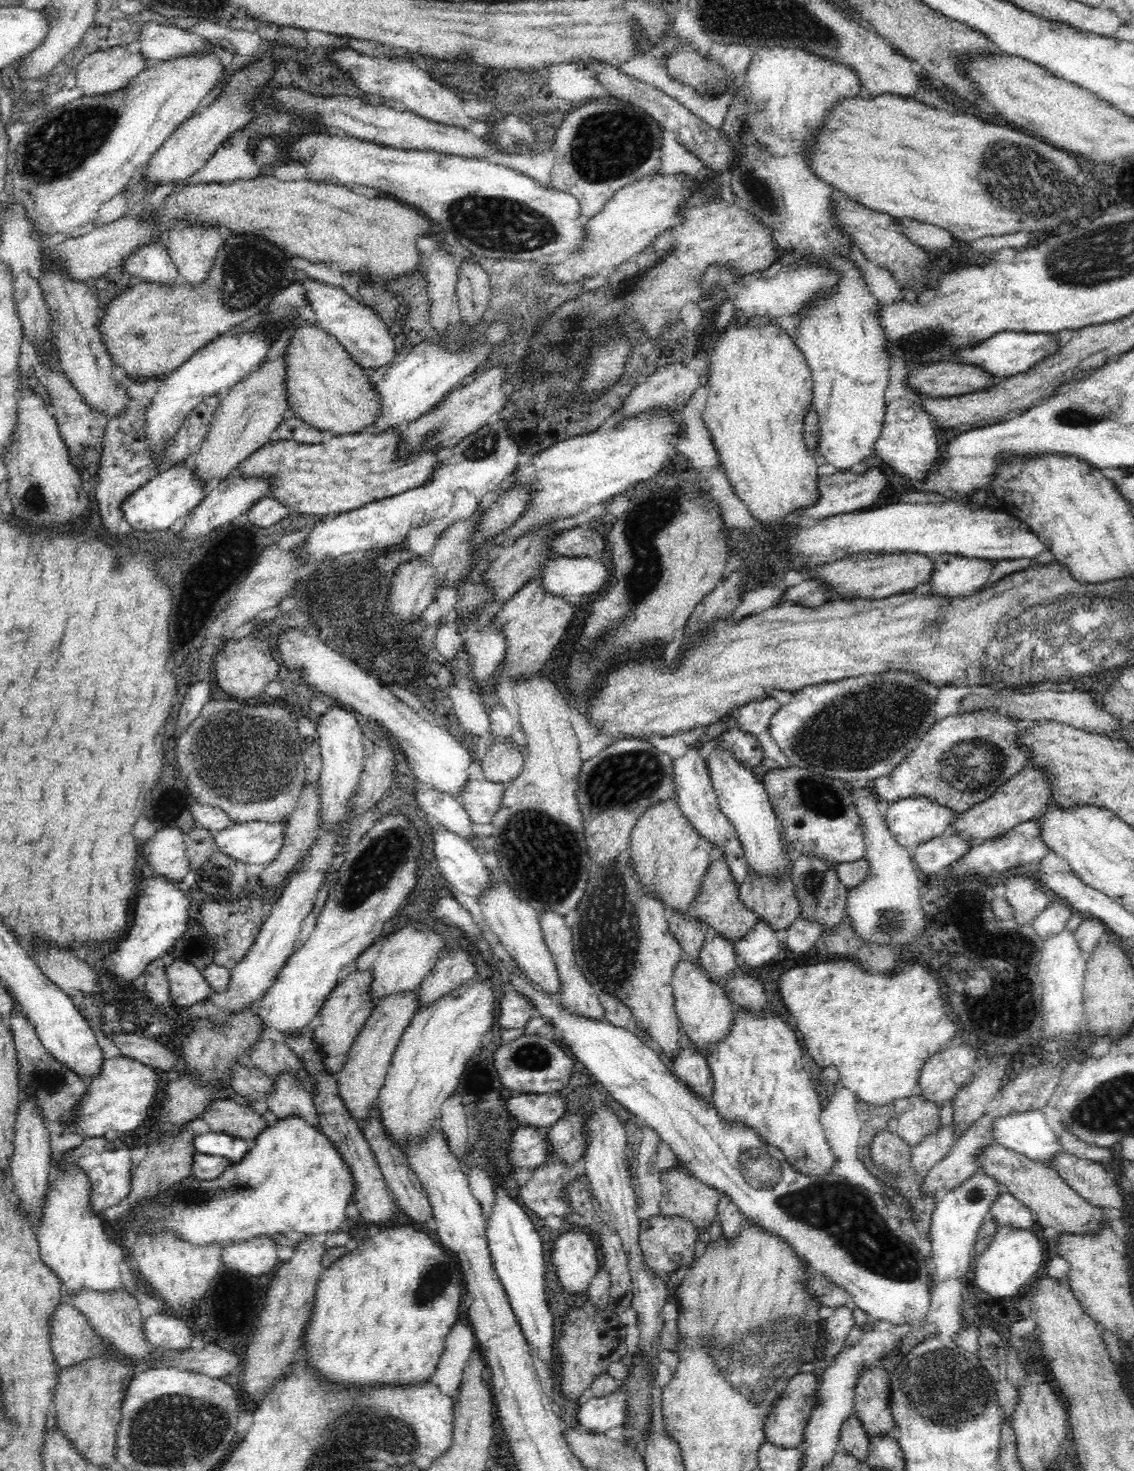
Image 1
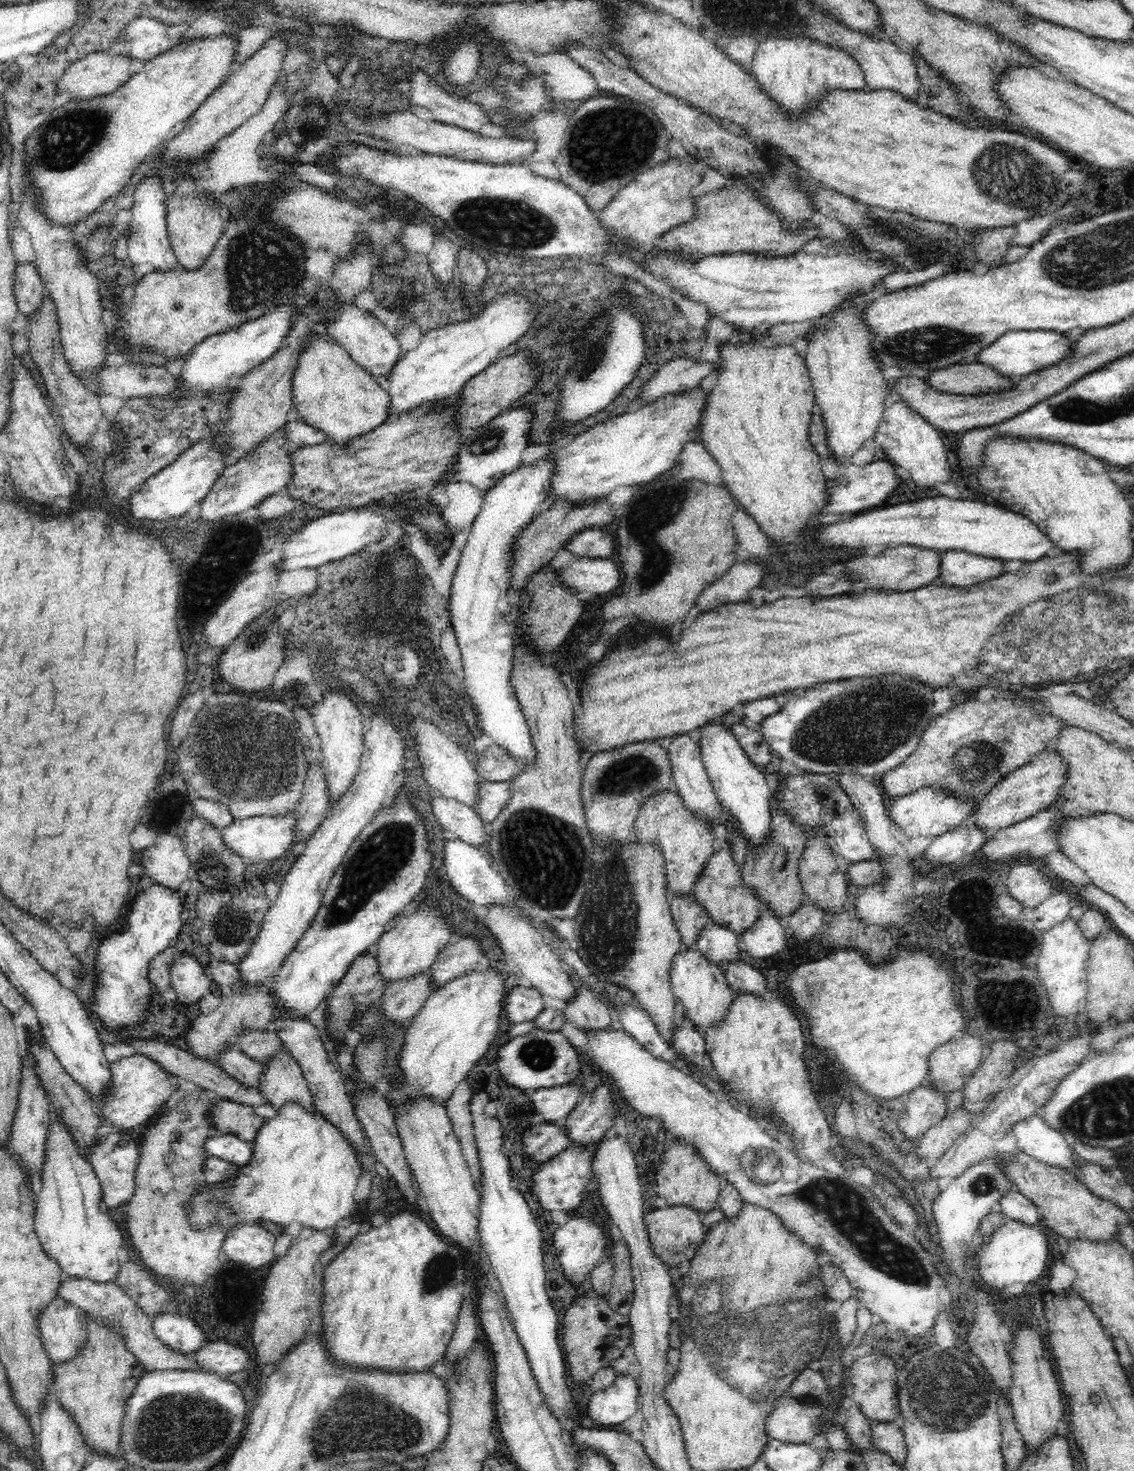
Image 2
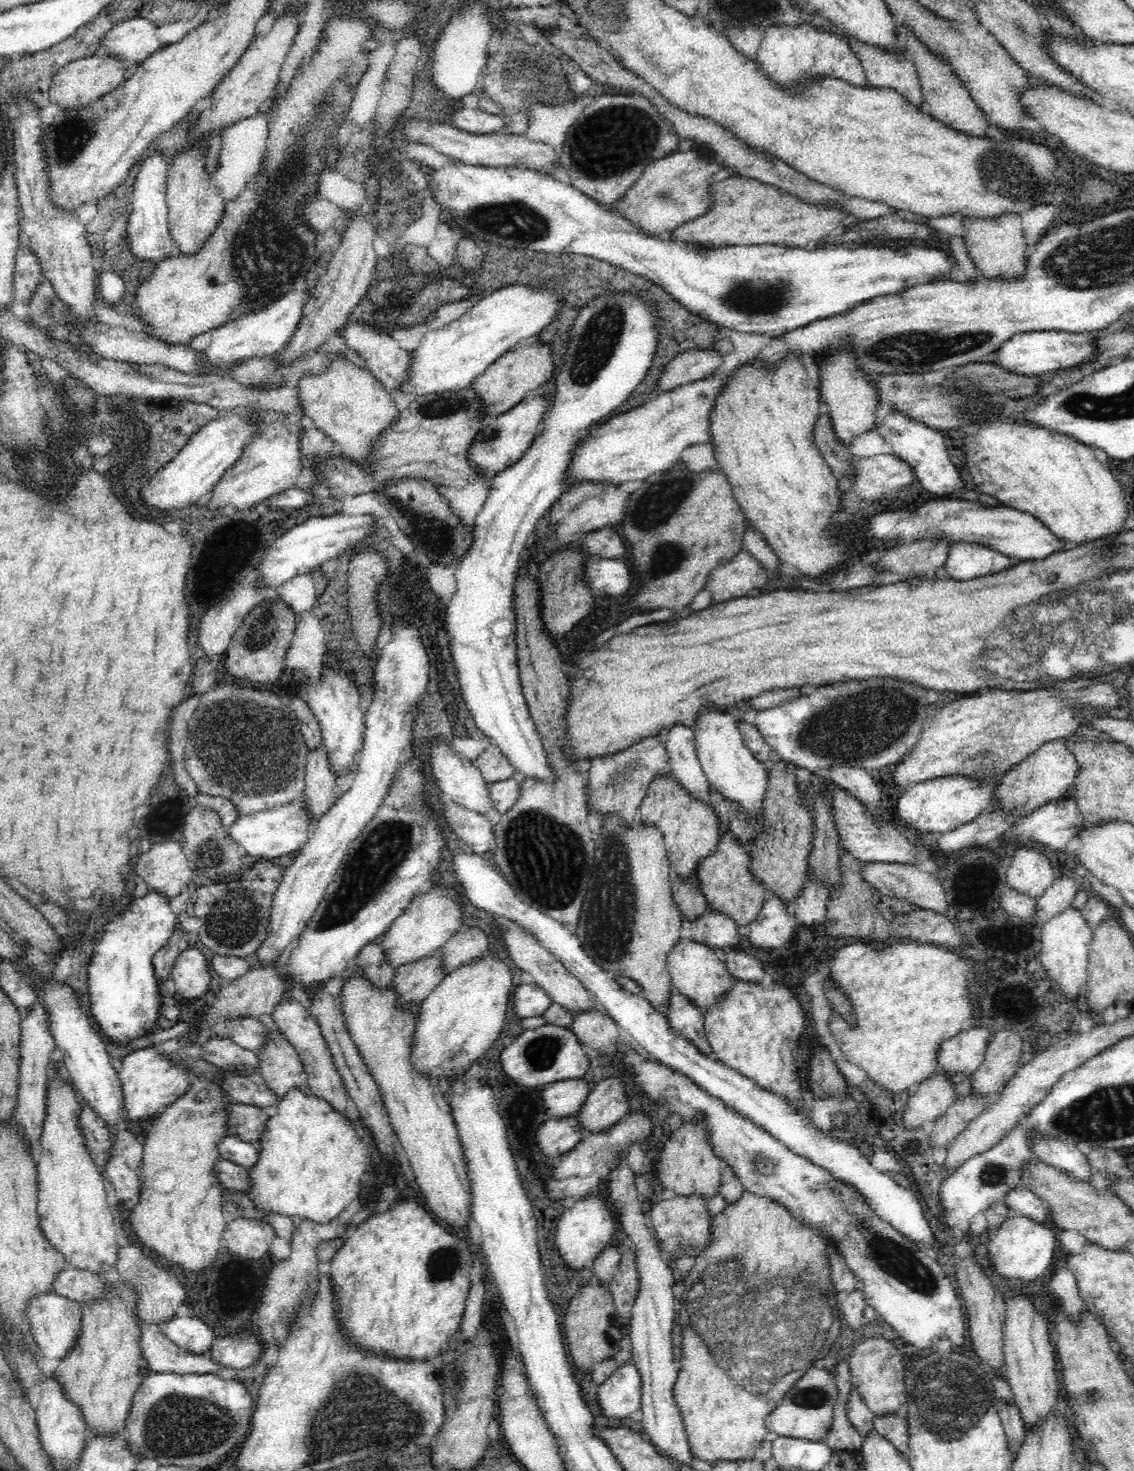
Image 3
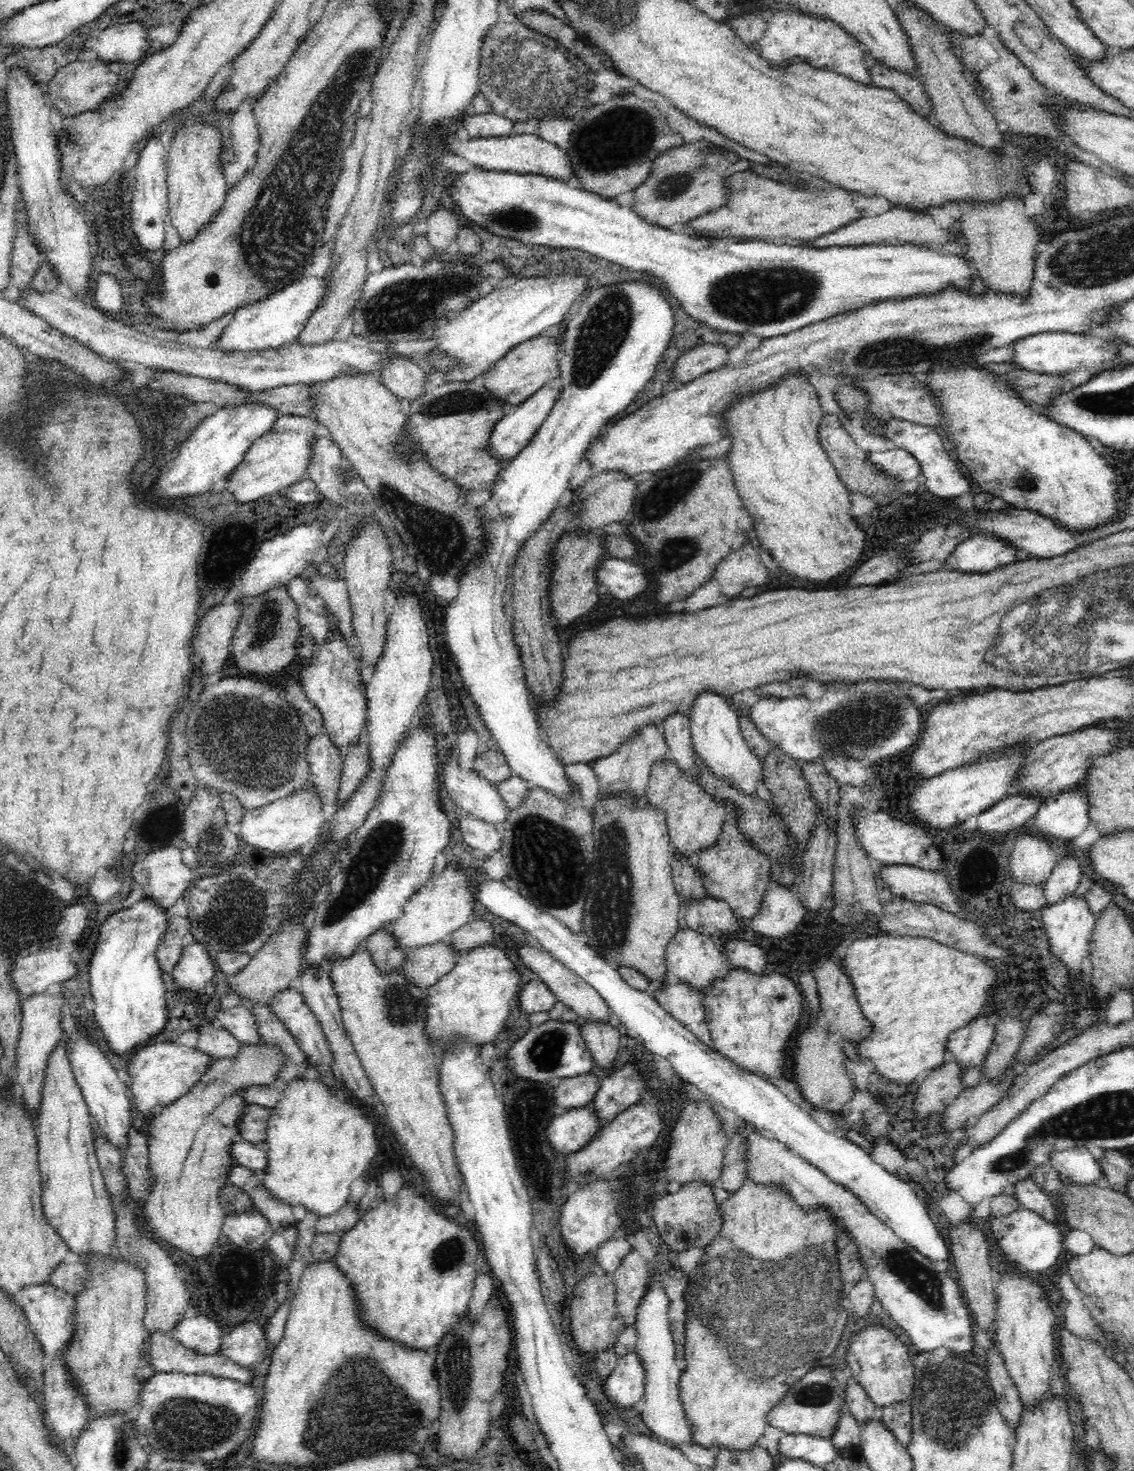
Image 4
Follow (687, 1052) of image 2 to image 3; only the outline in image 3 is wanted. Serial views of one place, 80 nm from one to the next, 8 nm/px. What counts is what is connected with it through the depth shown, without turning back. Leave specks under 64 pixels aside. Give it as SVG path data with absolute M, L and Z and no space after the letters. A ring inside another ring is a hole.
M672 988L664 1011L666 1011L667 1021L676 1031L679 1031L679 1034L686 1035L704 1054L712 1055L711 1046L704 1032L705 1015L702 1008L691 1002L682 991Z

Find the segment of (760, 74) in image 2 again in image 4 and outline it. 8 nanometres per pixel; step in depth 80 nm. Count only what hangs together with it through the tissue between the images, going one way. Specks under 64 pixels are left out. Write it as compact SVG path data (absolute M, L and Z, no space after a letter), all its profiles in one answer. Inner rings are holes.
M795 7L788 8L784 12L776 12L772 16L772 20L767 22L758 47L760 54L771 62L771 66L786 64L790 58L799 56L804 62L820 70L842 74L865 85L871 82L871 73L866 60L868 52L855 36L830 18L807 14Z

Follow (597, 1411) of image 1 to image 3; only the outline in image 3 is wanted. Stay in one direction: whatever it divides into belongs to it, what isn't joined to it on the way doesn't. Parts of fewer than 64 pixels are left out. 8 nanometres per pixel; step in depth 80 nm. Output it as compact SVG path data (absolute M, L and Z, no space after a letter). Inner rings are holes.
M630 1360L619 1365L614 1374L599 1385L596 1404L604 1416L622 1420L641 1408L641 1392L638 1367Z

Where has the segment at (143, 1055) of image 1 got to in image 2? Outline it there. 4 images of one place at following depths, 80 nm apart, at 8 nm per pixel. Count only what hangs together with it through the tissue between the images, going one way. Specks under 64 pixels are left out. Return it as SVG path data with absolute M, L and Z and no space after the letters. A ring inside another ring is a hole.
M127 1040L127 1044L130 1044L136 1050L135 1054L144 1054L154 1059L168 1074L173 1074L173 1076L178 1078L184 1078L184 1080L190 1080L200 1088L213 1090L220 1098L253 1107L268 1103L258 1086L242 1086L239 1080L232 1078L232 1075L226 1073L218 1065L209 1060L196 1058L188 1050L180 1049L178 1046L160 1044L156 1040Z

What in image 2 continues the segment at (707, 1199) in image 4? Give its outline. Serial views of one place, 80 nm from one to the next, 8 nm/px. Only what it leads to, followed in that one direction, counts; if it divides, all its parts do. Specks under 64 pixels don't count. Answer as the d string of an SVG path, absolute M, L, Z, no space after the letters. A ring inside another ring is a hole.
M692 1206L658 1207L644 1215L652 1250L655 1250L656 1257L668 1268L678 1267L684 1261L691 1262L703 1245L706 1232L703 1231L700 1215L701 1213Z

